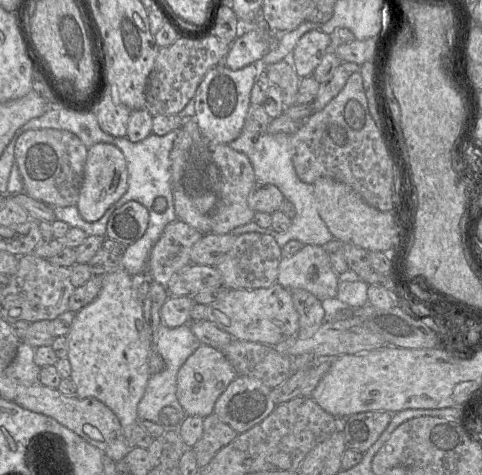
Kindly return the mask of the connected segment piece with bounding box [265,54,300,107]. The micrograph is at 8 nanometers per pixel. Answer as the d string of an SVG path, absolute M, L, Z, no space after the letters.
M291 54L290 57L267 66L265 72L270 82L280 88L284 107L294 105L300 78L294 69Z

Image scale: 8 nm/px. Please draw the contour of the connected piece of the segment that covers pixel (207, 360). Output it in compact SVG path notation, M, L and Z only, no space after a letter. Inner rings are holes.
M202 344L192 353L177 373L176 396L187 416L205 418L213 413L219 396L237 374L221 350Z

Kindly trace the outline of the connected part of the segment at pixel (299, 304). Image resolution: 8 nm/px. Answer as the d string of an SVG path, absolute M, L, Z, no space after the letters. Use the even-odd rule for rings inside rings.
M291 289L290 292L299 315L299 329L296 337L299 339L310 338L327 319L327 311L321 301L312 293L302 289Z

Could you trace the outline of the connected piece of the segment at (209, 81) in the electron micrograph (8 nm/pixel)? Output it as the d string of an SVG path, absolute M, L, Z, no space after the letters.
M219 63L207 72L194 96L195 116L204 137L214 143L229 144L240 136L257 76L258 71L254 64L233 71L224 63Z

